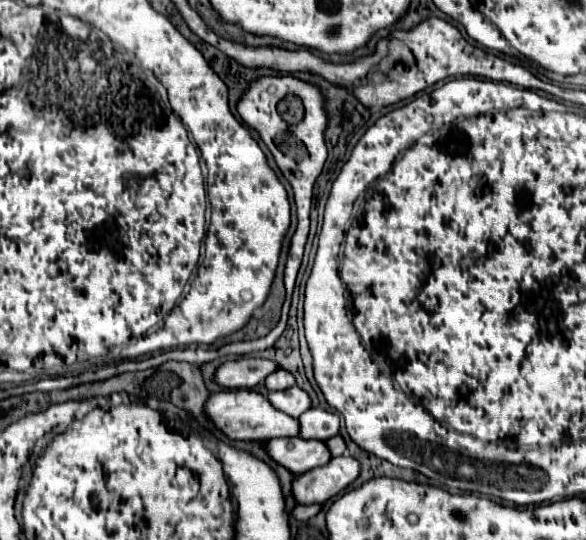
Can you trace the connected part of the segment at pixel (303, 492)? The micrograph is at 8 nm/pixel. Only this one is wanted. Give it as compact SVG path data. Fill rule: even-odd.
M353 456L331 458L329 464L297 476L293 482L293 496L299 504L323 504L355 482L359 474L361 466Z

